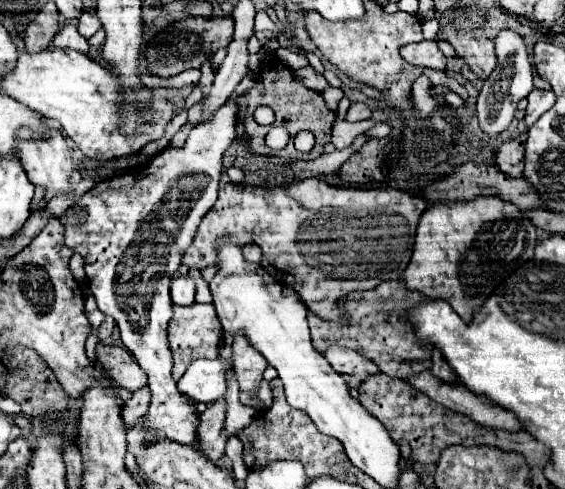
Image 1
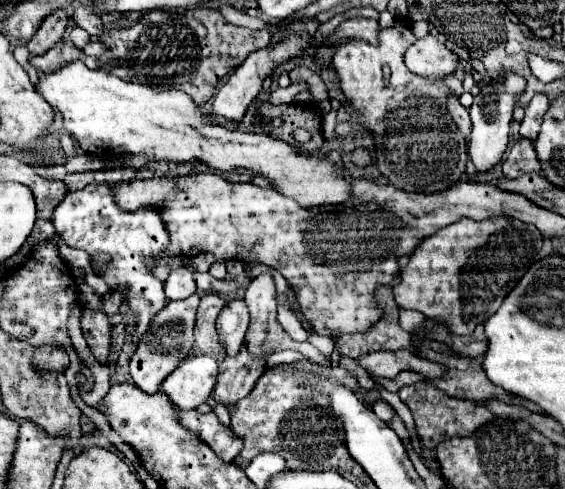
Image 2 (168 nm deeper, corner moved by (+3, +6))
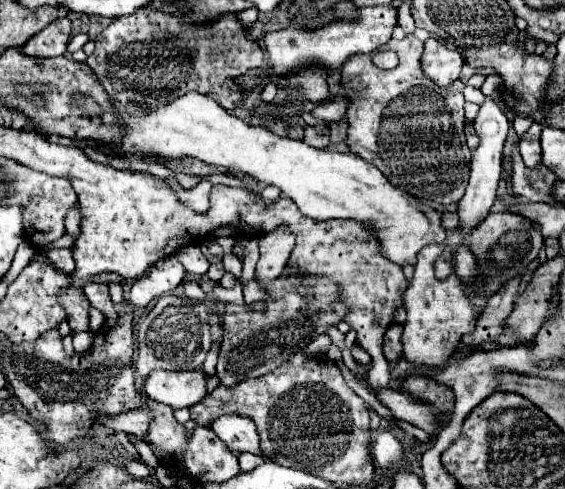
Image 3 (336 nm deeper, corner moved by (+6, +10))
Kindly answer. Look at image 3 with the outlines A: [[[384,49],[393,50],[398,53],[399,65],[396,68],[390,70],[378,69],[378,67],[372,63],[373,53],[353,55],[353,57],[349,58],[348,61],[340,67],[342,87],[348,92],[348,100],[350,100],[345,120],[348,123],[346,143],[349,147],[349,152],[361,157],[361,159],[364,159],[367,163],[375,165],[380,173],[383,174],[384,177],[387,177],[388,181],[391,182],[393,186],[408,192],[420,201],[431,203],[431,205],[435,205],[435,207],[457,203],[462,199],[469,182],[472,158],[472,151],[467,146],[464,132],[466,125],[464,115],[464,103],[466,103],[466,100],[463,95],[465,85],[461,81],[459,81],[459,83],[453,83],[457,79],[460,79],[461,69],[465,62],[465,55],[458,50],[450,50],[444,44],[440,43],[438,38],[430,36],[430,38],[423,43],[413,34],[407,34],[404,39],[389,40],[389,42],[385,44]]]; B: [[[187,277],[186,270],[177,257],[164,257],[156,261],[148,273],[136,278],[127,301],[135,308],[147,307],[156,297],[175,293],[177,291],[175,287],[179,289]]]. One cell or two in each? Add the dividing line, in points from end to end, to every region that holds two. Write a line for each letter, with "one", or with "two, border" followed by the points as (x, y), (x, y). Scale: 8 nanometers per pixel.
A: two, border (424, 43), (421, 69), (442, 87), (447, 87), (453, 83)
B: one

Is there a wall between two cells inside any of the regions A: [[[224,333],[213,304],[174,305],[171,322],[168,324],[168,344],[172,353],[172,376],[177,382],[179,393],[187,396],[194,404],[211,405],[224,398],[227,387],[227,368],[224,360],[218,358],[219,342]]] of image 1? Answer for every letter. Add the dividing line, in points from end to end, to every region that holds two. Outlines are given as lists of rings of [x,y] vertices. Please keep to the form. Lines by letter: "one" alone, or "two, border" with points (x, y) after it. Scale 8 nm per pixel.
A: two, border (218, 358), (196, 358), (186, 367), (177, 382)

